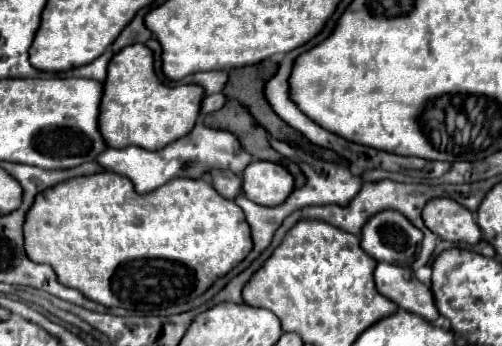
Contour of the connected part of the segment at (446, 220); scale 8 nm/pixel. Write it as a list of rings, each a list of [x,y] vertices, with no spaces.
[[[432,198],[424,212],[424,224],[448,242],[468,242],[476,244],[482,236],[472,212],[452,198]]]

